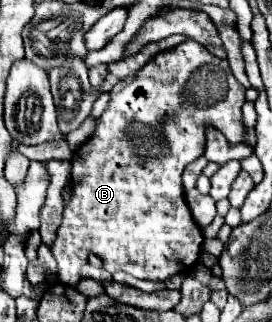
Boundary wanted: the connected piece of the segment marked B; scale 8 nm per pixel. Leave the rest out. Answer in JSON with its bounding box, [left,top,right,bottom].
[52,40,254,284]

